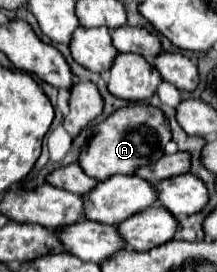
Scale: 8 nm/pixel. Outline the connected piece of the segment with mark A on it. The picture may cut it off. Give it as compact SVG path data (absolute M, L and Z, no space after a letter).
M130 104L114 112L102 124L94 128L94 136L80 154L82 170L96 178L108 180L114 174L136 174L138 168L156 164L164 156L164 146L172 140L172 132L166 128L164 114L148 104Z

